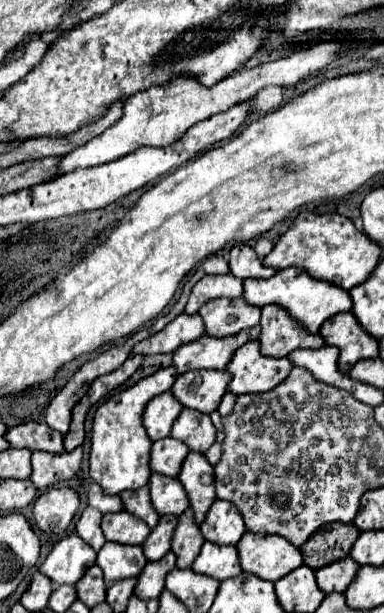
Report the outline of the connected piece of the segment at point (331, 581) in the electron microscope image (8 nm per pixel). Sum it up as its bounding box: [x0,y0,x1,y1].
[316,557,360,593]

